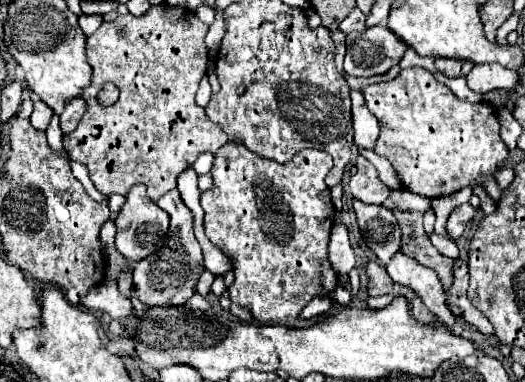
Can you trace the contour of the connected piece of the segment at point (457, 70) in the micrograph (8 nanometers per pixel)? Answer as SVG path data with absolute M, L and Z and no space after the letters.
M436 60L436 68L448 78L466 76L472 70L472 66L474 64L470 64L470 60Z

